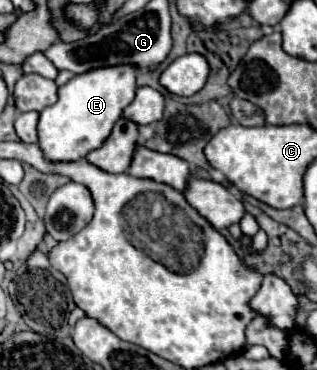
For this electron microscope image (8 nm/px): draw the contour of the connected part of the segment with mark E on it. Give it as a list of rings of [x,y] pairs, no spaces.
[[[102,66],[98,70],[88,70],[86,74],[76,74],[64,86],[58,88],[58,102],[40,112],[38,122],[38,144],[44,150],[46,160],[80,160],[90,150],[100,148],[108,138],[114,122],[122,116],[122,110],[134,100],[138,66]]]

